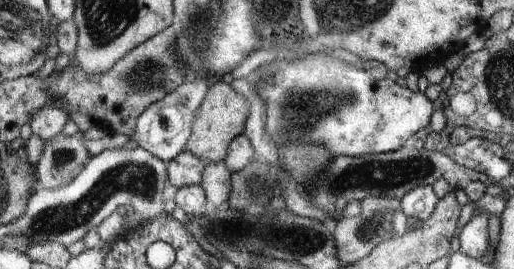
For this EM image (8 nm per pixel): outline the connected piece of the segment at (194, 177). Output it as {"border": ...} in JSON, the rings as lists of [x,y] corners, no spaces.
{"border":[[[182,151],[167,164],[169,183],[177,189],[188,185],[200,185],[207,164],[208,162],[204,159],[199,159],[188,151]]]}

